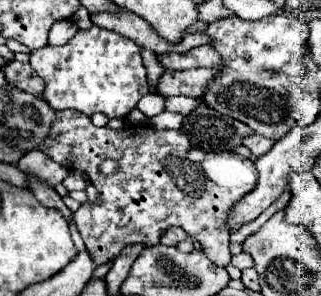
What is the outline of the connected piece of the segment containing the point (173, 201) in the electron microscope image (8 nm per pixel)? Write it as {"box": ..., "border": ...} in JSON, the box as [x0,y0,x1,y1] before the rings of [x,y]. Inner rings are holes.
{"box":[39,110,257,266],"border":[[[73,110],[55,112],[57,120],[53,120],[53,128],[49,136],[41,142],[39,150],[45,152],[53,162],[81,170],[89,176],[89,182],[97,188],[101,204],[83,204],[75,214],[73,220],[79,228],[79,234],[97,264],[105,264],[107,260],[115,260],[119,252],[129,246],[143,242],[145,246],[159,244],[159,236],[167,226],[183,228],[191,238],[195,238],[207,258],[217,266],[227,266],[232,255],[230,252],[230,232],[227,230],[227,218],[233,204],[249,194],[257,184],[257,170],[249,158],[237,156],[233,152],[205,152],[201,148],[193,148],[189,138],[183,130],[157,130],[149,124],[141,126],[125,126],[121,130],[113,128],[97,128],[89,116]],[[105,158],[111,158],[119,164],[117,172],[111,176],[103,176],[99,166]]]}

